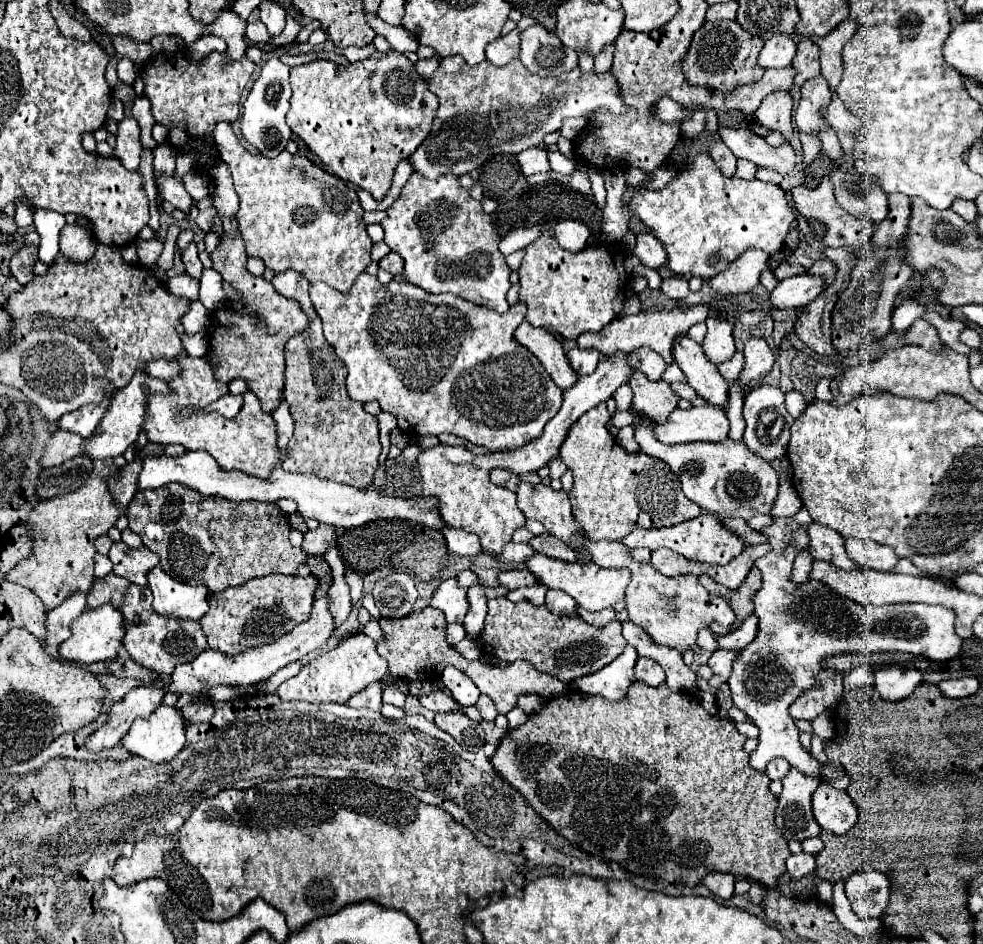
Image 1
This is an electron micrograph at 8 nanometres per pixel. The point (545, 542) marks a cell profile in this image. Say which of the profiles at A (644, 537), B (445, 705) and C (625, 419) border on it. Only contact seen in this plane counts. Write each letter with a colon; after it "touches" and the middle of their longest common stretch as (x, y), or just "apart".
A: apart
B: apart
C: apart

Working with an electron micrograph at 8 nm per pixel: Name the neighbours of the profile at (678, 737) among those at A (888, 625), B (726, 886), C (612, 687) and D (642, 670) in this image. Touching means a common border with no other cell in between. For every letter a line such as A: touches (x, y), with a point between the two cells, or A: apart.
A: touches (753, 767)
B: touches (721, 872)
C: touches (602, 695)
D: touches (647, 684)

